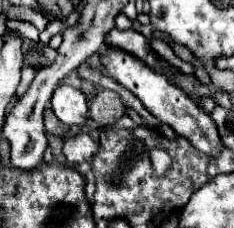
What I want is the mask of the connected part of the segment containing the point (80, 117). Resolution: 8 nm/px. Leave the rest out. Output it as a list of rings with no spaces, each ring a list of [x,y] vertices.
[[[60,85],[52,95],[52,111],[66,125],[84,125],[88,119],[86,95],[70,85]]]

